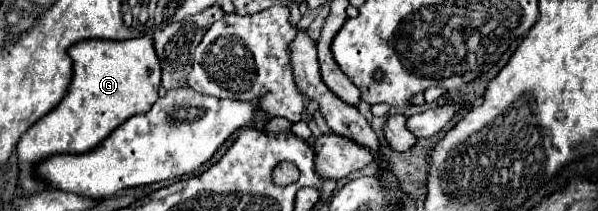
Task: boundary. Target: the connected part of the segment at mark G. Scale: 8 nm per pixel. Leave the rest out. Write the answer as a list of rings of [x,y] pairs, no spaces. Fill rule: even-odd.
[[[139,37],[129,41],[79,41],[69,49],[73,59],[73,81],[61,105],[49,115],[29,127],[19,145],[19,189],[23,195],[43,193],[47,183],[37,177],[35,169],[41,161],[53,155],[83,155],[103,143],[113,129],[131,119],[137,113],[145,113],[157,101],[161,85],[161,67],[153,49],[151,37]]]

